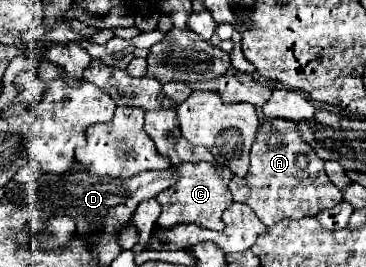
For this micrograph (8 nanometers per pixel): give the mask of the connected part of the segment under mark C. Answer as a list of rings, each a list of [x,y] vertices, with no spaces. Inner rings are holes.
[[[201,161],[201,163],[183,163],[183,165],[173,167],[173,169],[179,173],[179,181],[171,189],[165,189],[157,195],[157,201],[163,207],[163,211],[157,219],[157,225],[161,229],[169,229],[177,223],[195,223],[203,229],[223,231],[225,223],[221,221],[221,215],[229,207],[229,203],[233,203],[229,187],[227,187],[233,173],[227,167],[215,169],[213,163],[205,163],[205,161]]]

